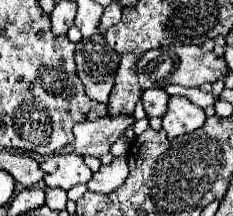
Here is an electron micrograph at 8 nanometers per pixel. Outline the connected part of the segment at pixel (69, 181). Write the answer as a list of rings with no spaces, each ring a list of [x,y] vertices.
[[[60,153],[52,155],[40,163],[46,187],[72,189],[78,183],[88,183],[92,179],[92,171],[84,165],[82,157],[76,153]]]

